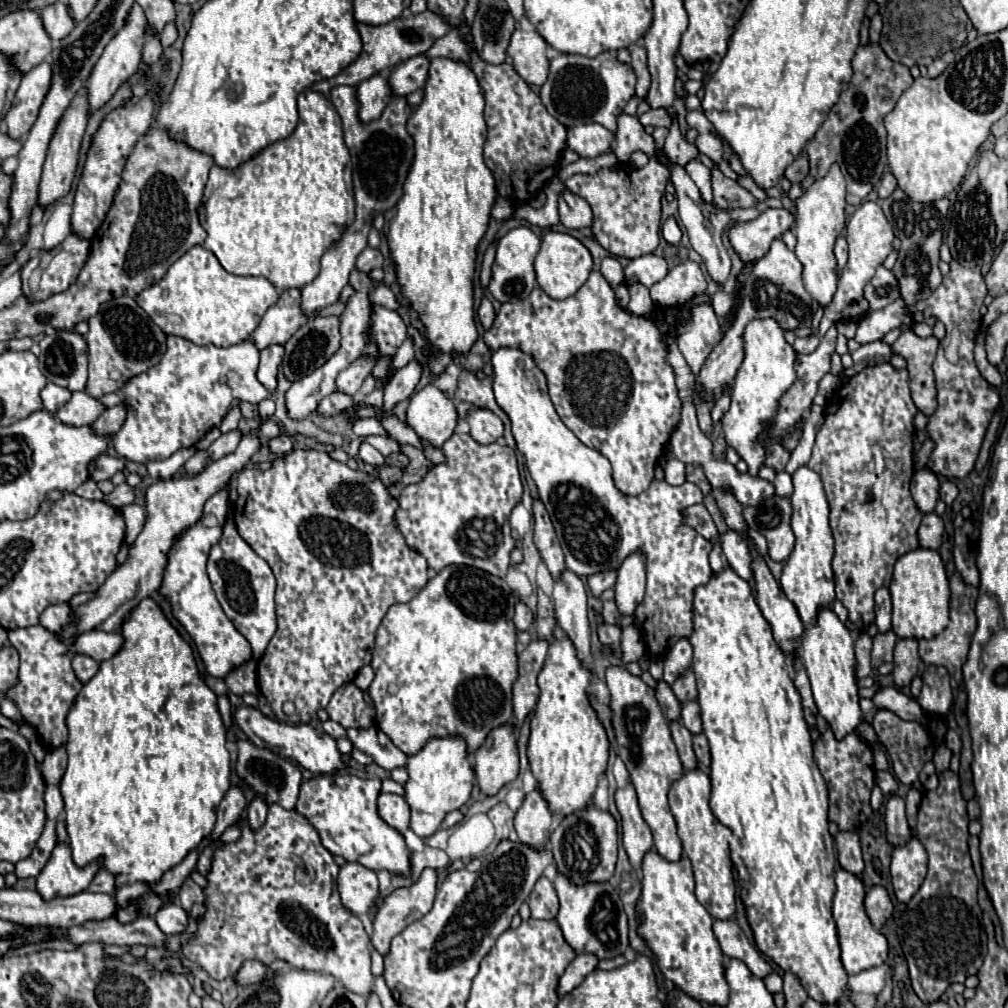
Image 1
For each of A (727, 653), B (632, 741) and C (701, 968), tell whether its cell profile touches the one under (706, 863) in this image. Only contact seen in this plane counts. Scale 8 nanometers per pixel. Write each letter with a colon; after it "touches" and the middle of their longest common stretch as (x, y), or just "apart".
A: touches (720, 822)
B: touches (673, 814)
C: touches (694, 887)

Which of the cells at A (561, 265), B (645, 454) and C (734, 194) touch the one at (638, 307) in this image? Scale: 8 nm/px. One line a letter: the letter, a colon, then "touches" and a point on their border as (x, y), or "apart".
A: apart
B: touches (636, 314)
C: apart

